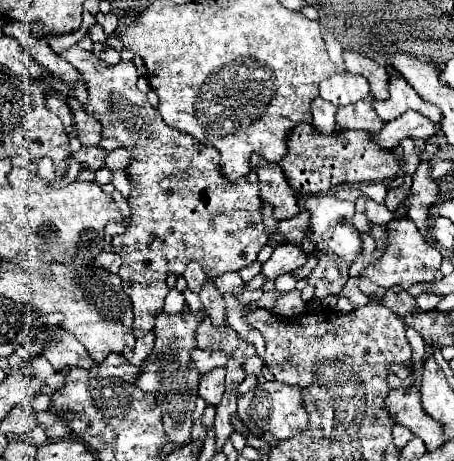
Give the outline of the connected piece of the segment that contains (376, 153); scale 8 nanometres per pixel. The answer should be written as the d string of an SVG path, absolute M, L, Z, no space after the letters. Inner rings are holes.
M299 124L287 140L289 152L279 162L291 188L297 194L313 196L327 192L331 186L357 184L357 182L385 182L401 172L403 162L391 150L383 150L371 142L371 136L363 130L341 130L335 134L319 134L311 124Z

